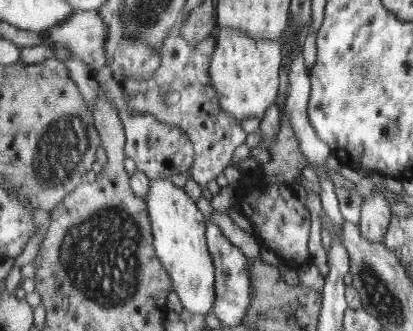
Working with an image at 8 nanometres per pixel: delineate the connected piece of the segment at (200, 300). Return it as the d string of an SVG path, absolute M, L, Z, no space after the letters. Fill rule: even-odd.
M170 178L153 180L149 188L147 210L160 264L168 269L186 311L194 315L211 314L215 304L215 262L208 249L207 238L204 238L206 220L202 220L202 212L196 208L196 202L188 197L184 187L176 186Z

